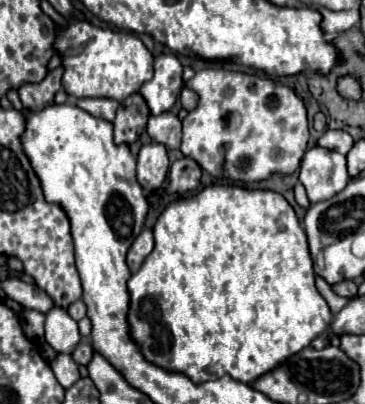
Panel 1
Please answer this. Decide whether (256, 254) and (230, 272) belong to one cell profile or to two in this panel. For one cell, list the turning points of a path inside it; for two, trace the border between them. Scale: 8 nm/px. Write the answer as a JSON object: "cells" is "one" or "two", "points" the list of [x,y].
{"cells":"one","points":[[254,256],[246,269]]}

